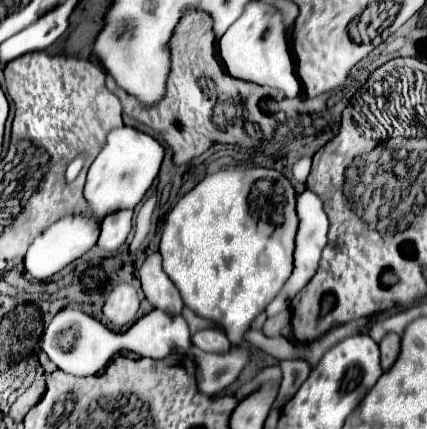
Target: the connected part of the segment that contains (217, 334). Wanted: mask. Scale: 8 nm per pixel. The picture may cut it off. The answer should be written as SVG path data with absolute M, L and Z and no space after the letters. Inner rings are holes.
M207 328L207 330L199 330L197 334L191 336L193 344L205 352L217 352L217 354L223 354L227 350L231 350L231 344L225 336L223 330L219 328Z

